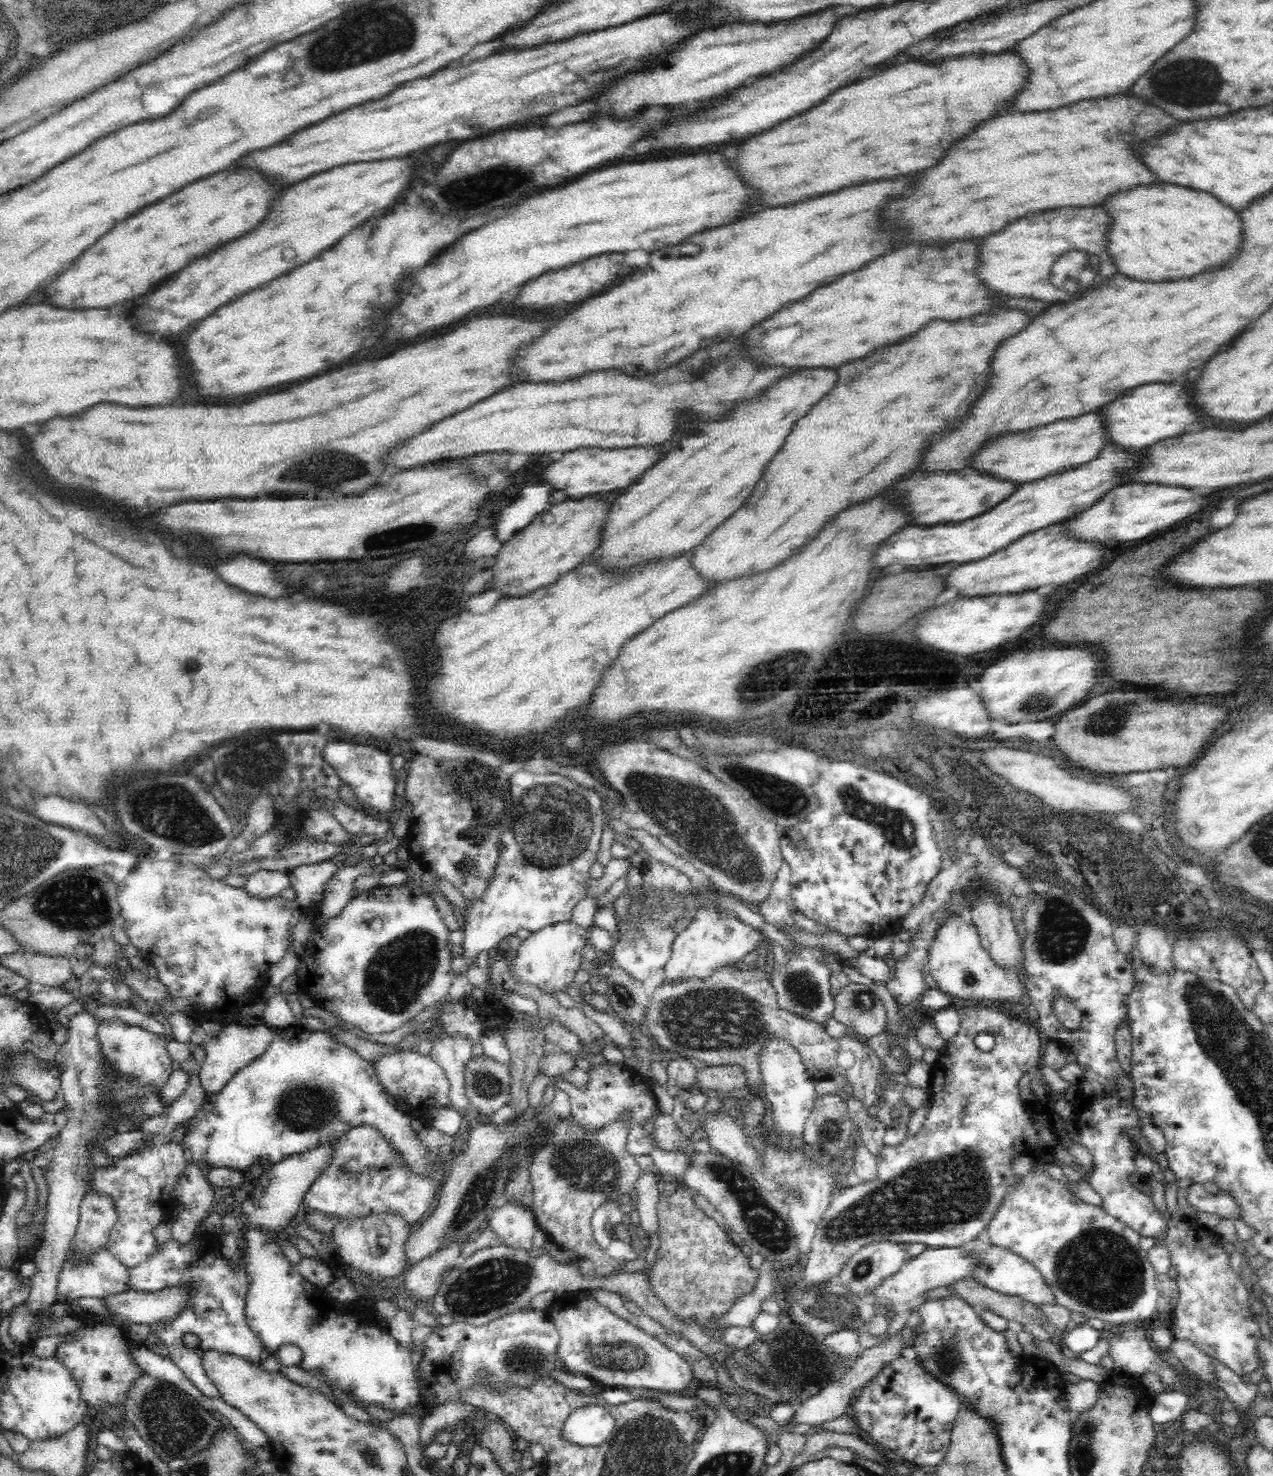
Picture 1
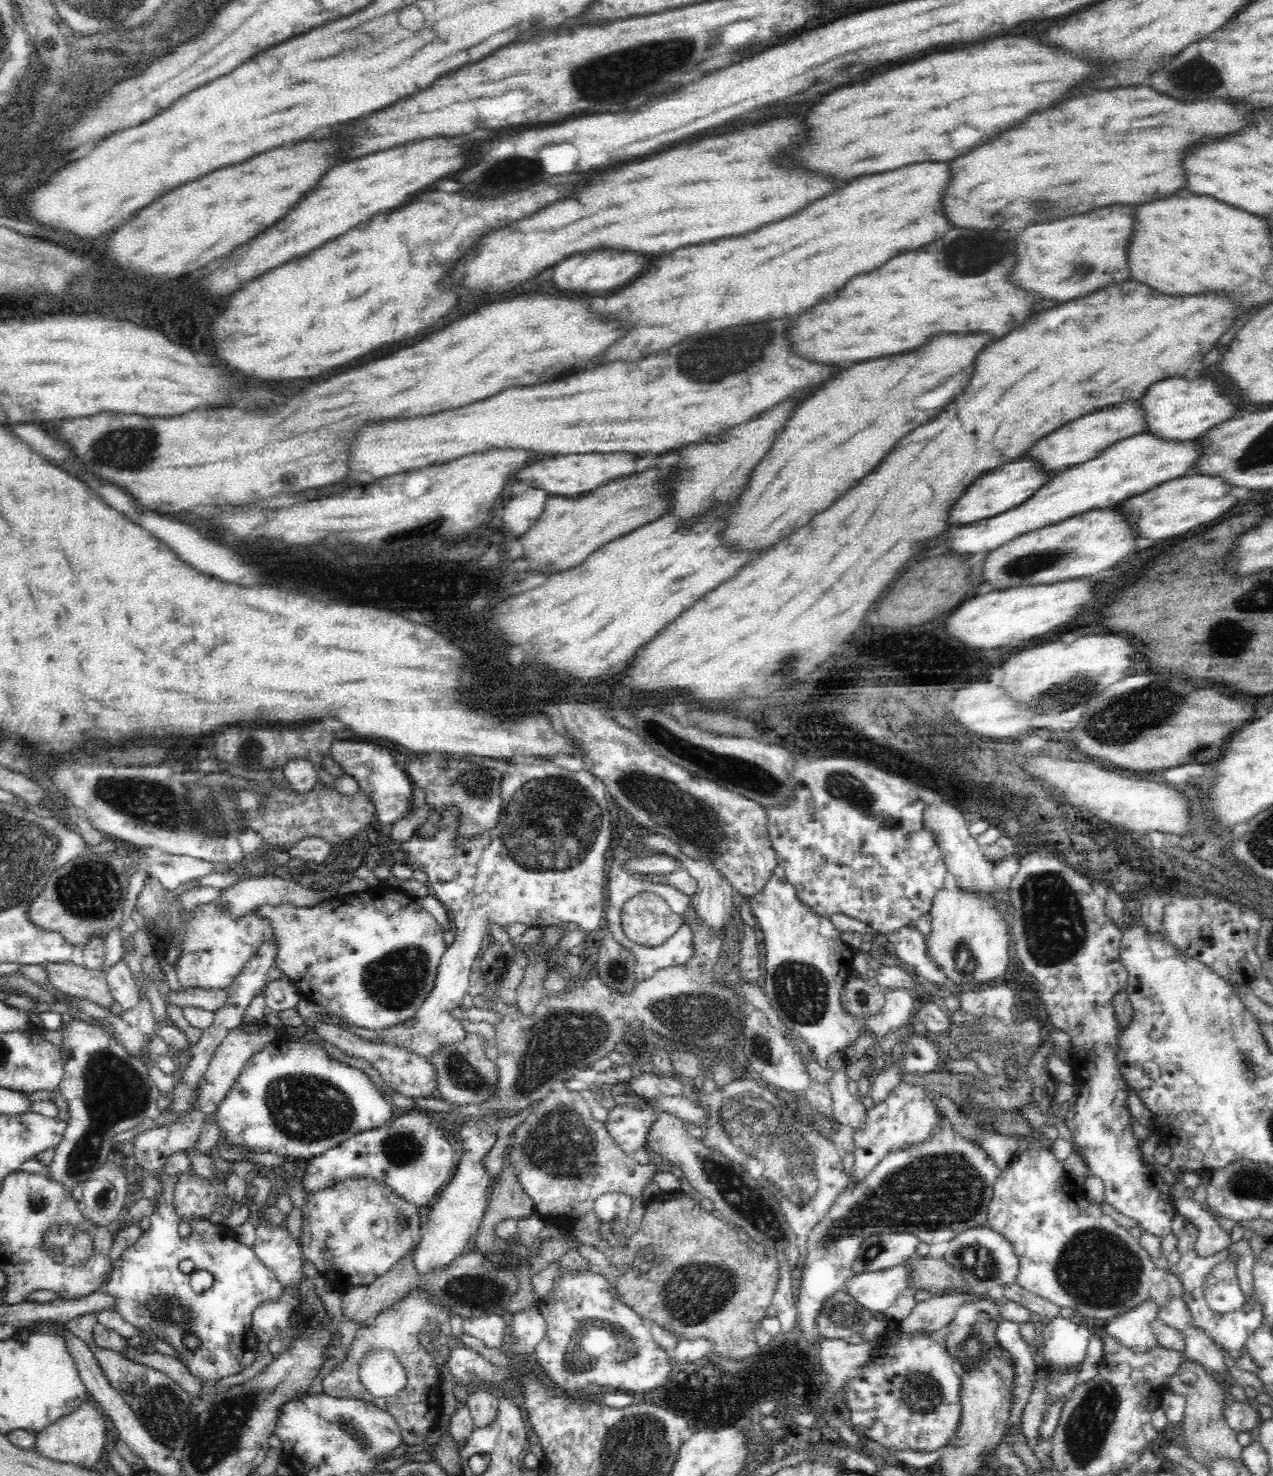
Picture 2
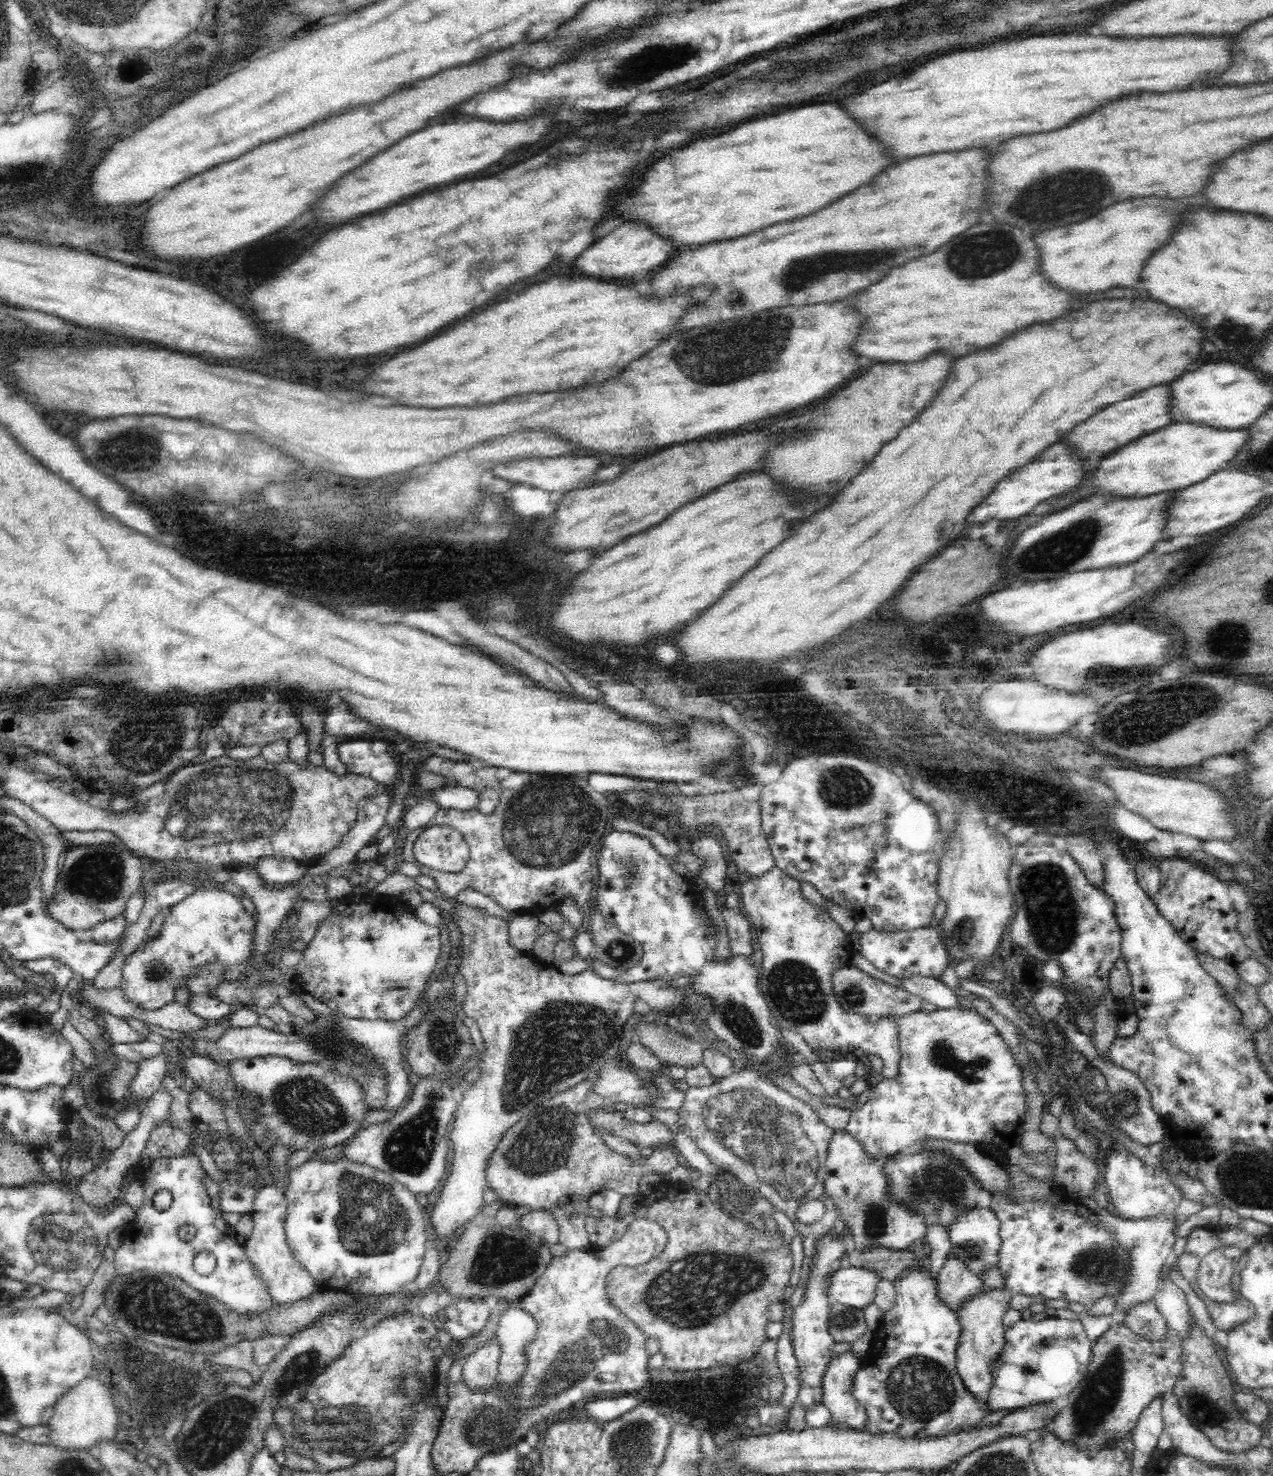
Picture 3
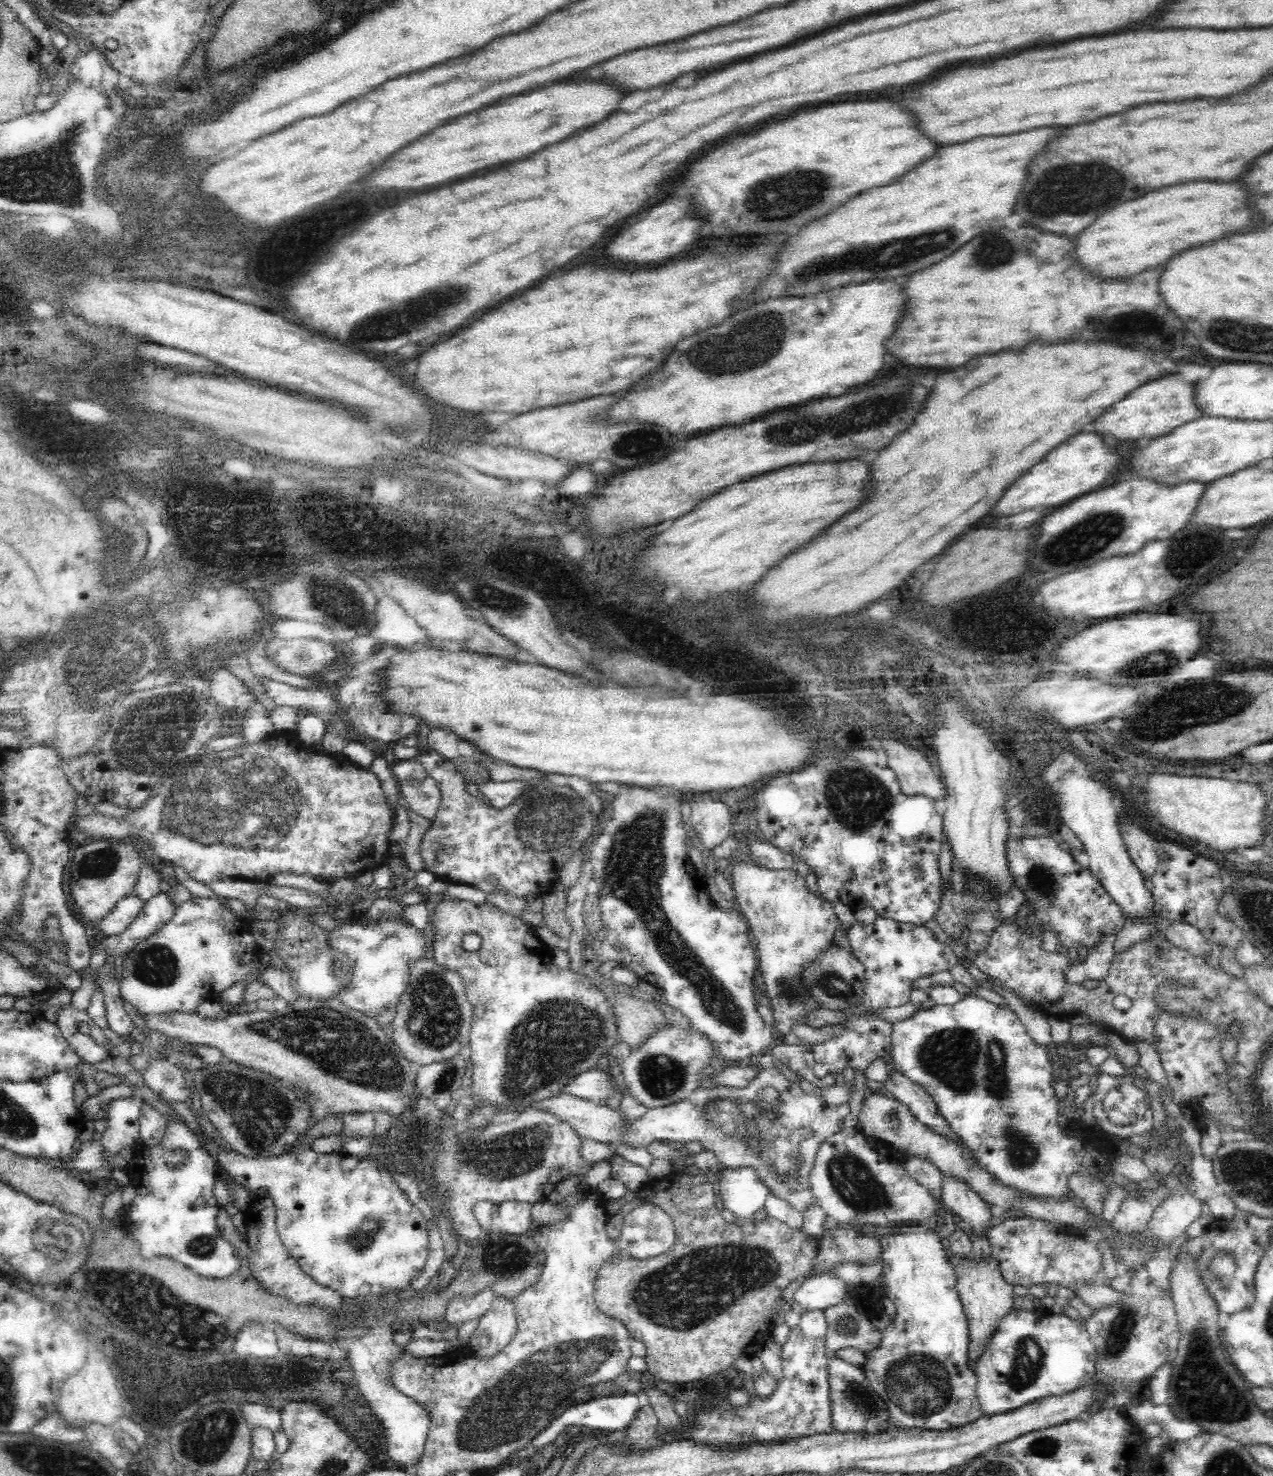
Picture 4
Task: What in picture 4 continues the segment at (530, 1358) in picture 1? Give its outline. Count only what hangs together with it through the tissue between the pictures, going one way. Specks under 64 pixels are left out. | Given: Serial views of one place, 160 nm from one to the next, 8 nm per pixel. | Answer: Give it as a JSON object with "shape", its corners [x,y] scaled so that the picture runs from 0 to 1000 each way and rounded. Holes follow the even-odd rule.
{"shape":[[[379,874],[379,877],[374,877],[372,879],[358,879],[355,881],[350,889],[349,898],[361,897],[364,898],[369,894],[377,894],[380,890],[386,886],[389,881],[385,874]]]}

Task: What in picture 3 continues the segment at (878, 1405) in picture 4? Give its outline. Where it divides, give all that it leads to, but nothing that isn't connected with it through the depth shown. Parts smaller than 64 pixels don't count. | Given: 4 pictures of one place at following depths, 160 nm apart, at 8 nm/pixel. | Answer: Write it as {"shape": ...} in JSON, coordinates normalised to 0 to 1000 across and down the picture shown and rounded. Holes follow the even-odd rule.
{"shape":[[[669,915],[655,917],[645,934],[645,951],[652,955],[652,963],[670,969],[677,969],[680,963],[679,953],[669,946],[669,935],[676,923]]]}

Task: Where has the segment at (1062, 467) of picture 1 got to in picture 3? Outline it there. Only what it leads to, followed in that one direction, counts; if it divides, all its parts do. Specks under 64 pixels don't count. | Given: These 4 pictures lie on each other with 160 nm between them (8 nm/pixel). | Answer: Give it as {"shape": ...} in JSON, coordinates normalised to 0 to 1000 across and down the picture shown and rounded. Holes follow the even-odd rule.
{"shape":[[[907,261],[906,262],[897,264],[892,269],[881,271],[878,274],[871,274],[855,285],[852,285],[839,293],[831,300],[840,299],[846,306],[854,311],[860,307],[866,309],[877,306],[881,302],[885,302],[889,298],[892,298],[903,293],[914,290],[921,286],[921,280],[918,278],[918,272],[921,270],[921,264],[918,261]]]}

